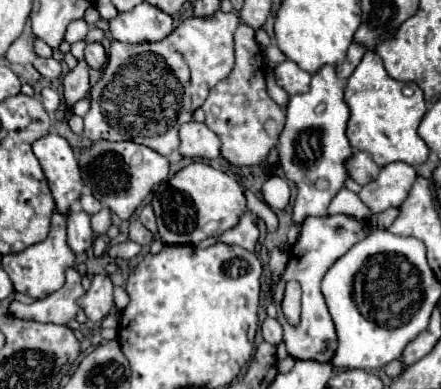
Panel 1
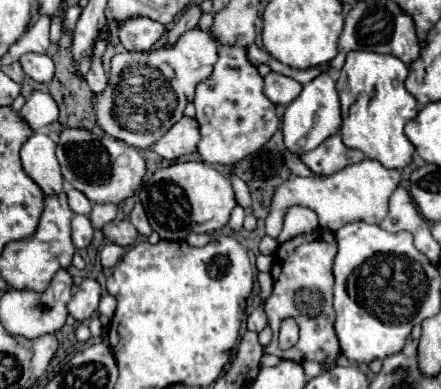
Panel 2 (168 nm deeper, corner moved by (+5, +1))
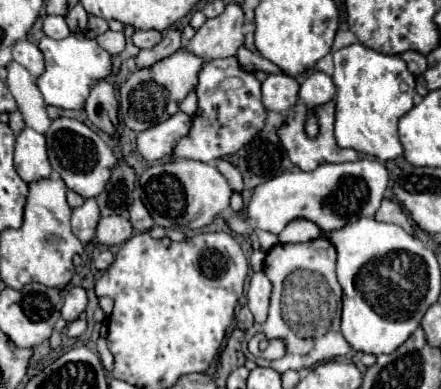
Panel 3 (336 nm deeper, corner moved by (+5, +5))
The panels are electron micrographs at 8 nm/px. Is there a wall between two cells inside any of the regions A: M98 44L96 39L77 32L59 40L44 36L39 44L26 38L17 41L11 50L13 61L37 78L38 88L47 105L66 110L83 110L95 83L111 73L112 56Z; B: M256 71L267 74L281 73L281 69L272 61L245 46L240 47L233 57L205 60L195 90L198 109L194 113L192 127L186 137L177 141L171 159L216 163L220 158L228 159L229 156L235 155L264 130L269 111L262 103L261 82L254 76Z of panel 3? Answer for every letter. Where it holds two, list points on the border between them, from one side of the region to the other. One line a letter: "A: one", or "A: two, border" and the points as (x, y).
A: two, border (38, 44), (37, 47), (43, 55), (44, 70), (36, 77)
B: two, border (236, 55), (236, 60), (242, 68), (254, 72)

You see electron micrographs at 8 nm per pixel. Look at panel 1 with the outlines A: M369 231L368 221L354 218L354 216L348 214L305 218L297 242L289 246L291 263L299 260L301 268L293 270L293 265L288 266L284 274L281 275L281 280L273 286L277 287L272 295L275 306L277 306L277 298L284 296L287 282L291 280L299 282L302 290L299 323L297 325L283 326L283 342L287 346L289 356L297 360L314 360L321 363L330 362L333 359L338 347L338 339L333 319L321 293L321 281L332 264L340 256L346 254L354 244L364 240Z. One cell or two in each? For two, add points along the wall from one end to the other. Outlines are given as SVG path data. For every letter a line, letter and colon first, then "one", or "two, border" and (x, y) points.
A: one

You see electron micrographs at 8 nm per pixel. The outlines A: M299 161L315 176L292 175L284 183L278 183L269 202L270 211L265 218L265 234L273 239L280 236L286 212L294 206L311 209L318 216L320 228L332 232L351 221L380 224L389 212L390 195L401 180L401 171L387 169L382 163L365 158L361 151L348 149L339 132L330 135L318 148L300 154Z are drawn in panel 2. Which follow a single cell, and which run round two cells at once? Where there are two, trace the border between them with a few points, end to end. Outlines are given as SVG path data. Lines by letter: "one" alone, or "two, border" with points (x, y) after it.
A: two, border (364, 157), (359, 162), (348, 164), (339, 170), (328, 174), (315, 175)

